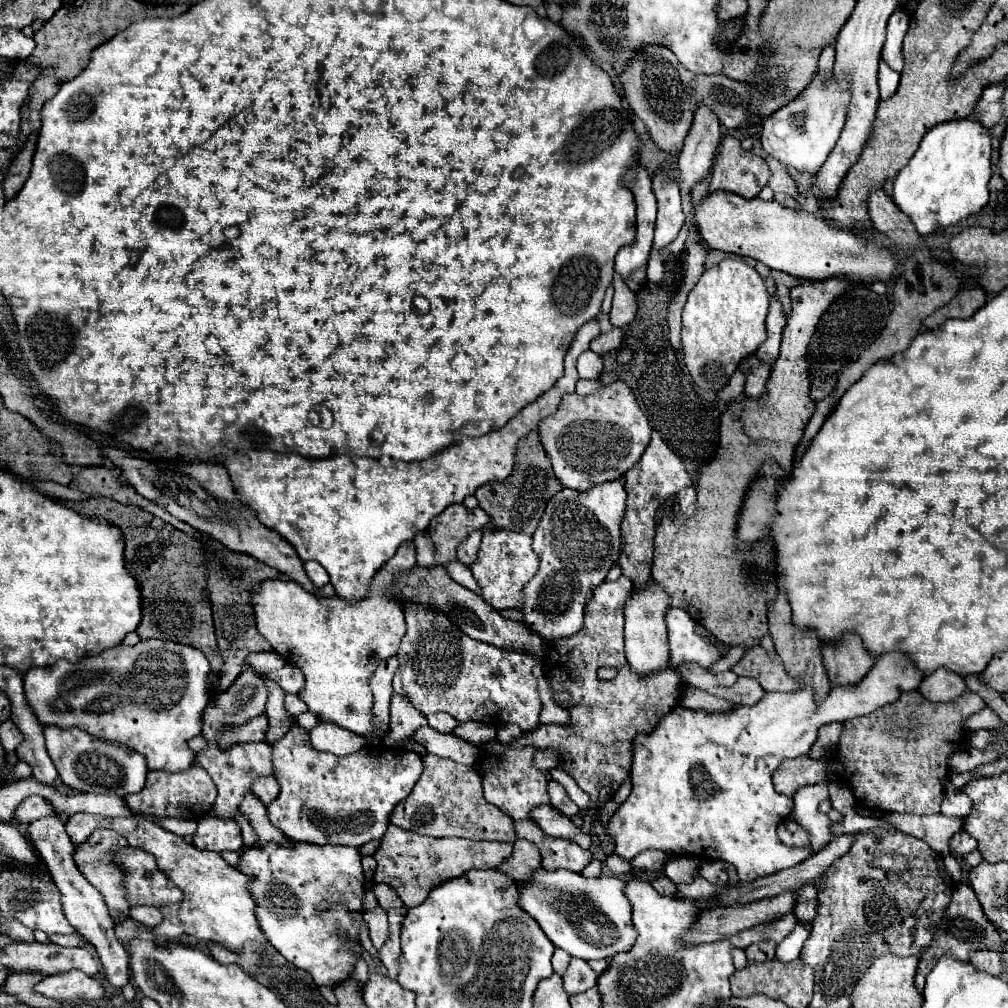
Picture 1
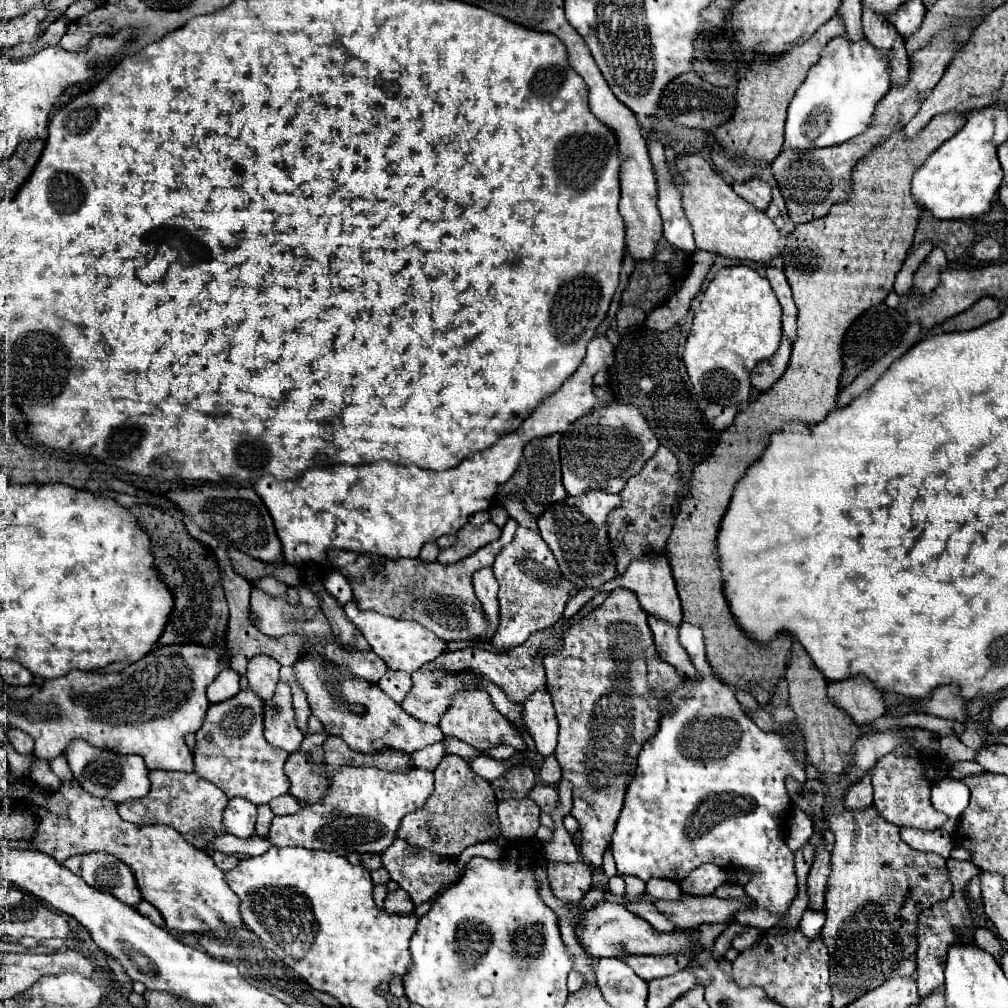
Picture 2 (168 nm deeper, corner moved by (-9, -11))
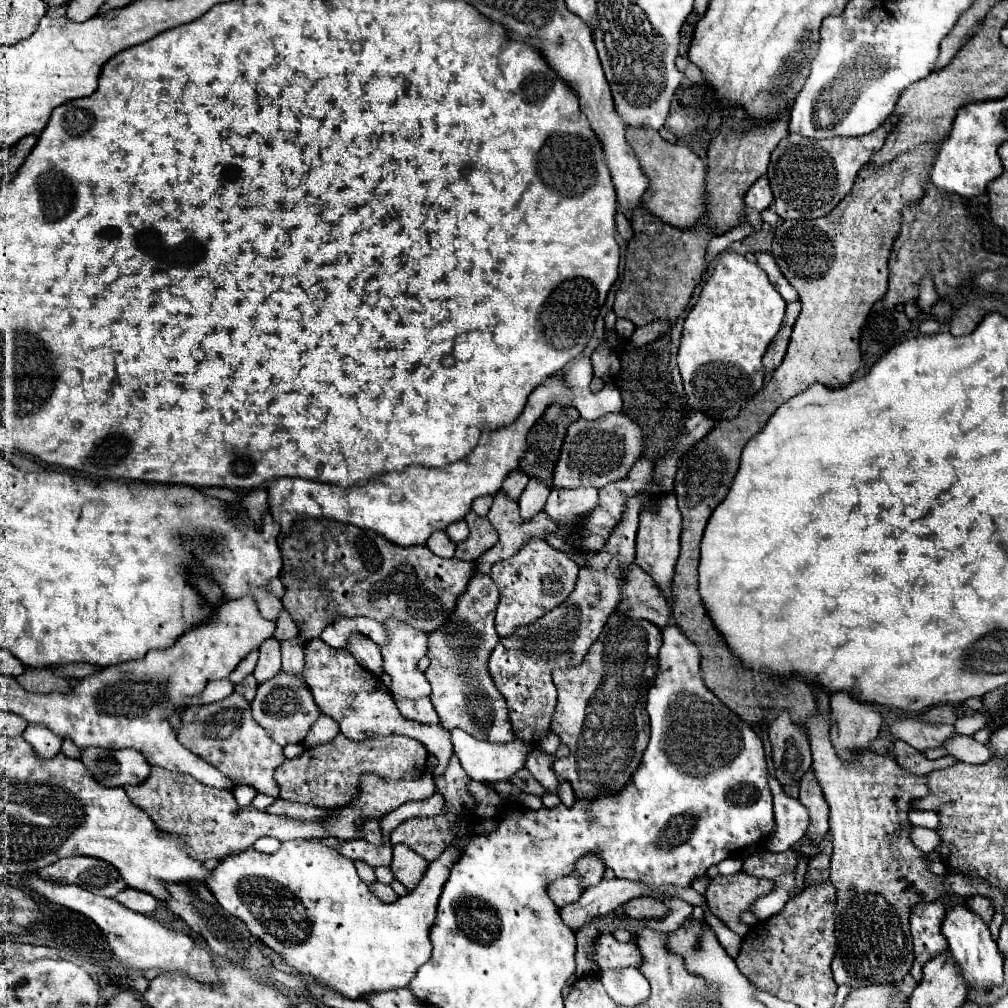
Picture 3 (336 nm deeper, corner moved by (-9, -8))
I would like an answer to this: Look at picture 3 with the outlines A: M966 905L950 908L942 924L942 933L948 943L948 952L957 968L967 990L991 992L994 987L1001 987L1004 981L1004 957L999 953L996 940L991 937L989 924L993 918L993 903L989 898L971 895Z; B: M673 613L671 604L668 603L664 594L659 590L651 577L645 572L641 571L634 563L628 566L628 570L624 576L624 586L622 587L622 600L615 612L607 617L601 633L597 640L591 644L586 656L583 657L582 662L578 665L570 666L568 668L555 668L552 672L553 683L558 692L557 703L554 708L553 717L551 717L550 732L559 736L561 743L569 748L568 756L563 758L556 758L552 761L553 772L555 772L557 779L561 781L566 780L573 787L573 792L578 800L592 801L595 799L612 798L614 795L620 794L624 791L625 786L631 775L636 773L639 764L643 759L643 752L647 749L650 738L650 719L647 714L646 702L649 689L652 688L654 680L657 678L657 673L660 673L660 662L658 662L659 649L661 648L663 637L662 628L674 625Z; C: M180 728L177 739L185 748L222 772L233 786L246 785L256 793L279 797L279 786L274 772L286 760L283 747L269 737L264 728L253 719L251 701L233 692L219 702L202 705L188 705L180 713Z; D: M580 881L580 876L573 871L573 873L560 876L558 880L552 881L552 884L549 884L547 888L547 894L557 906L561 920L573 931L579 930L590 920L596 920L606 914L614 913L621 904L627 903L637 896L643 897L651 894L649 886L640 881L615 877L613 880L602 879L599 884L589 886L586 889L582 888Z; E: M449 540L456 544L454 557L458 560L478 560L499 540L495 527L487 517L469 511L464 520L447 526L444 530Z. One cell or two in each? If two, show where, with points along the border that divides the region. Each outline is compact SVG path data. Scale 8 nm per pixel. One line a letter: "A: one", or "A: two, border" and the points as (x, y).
A: two, border (965, 906), (975, 913), (987, 926)
B: two, border (616, 611), (634, 618), (645, 618), (661, 629)
C: one
D: two, border (584, 889), (575, 901), (558, 909)
E: two, border (464, 519), (469, 531), (468, 536), (456, 544)

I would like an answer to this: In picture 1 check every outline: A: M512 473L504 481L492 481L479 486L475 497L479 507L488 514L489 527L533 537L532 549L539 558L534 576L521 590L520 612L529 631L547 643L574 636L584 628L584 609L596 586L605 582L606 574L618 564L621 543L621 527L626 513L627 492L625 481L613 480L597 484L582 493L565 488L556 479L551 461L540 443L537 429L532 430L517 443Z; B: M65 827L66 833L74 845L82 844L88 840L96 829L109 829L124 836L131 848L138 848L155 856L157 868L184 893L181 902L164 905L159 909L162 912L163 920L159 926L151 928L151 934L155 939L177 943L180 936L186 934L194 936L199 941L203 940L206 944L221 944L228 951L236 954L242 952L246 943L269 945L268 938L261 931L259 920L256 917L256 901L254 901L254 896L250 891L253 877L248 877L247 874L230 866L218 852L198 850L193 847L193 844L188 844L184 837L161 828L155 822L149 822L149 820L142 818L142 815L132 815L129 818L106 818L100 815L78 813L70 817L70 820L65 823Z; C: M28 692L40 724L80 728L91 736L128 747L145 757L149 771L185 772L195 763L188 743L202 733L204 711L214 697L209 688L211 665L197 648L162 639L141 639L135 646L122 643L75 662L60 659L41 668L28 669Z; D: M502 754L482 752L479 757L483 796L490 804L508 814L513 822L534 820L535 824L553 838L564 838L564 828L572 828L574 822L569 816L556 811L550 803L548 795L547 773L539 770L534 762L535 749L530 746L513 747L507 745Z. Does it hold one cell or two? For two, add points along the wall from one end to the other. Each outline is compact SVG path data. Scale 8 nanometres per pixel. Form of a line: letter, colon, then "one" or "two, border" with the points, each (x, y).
A: two, border (564, 488), (547, 502), (533, 532), (533, 536)
B: one
C: one
D: two, border (550, 805), (543, 804), (537, 806), (530, 813), (534, 819)

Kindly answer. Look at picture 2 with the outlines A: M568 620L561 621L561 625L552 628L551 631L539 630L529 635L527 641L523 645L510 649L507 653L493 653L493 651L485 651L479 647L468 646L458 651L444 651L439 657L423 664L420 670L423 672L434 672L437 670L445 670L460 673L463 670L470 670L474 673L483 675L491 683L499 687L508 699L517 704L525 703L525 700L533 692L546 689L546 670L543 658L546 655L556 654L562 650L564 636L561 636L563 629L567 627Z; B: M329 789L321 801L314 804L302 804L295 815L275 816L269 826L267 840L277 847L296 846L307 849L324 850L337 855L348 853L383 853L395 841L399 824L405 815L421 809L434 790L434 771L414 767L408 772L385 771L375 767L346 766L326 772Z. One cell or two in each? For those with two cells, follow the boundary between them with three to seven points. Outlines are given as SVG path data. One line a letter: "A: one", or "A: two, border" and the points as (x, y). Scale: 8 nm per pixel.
A: one
B: one

